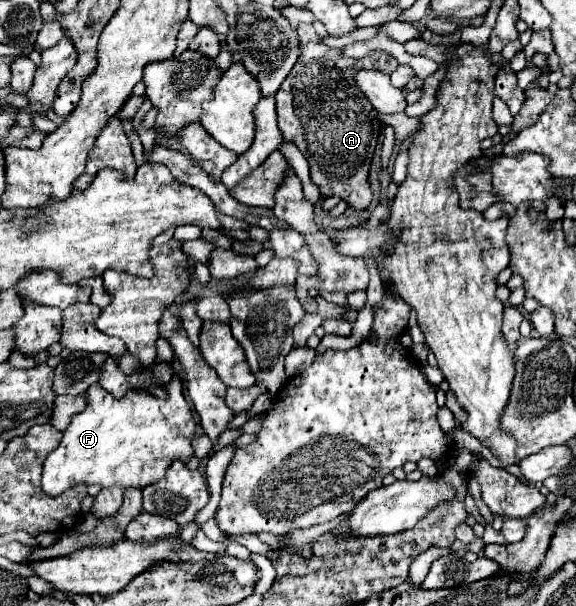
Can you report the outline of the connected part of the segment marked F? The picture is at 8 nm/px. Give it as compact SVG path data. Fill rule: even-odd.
M179 377L171 379L167 391L169 399L157 399L145 391L129 391L123 399L115 399L99 385L93 385L93 389L87 391L85 411L71 417L59 447L51 451L43 463L43 493L49 497L59 497L79 483L141 489L153 481L159 481L171 461L179 459L187 463L193 455L193 413L183 397Z

